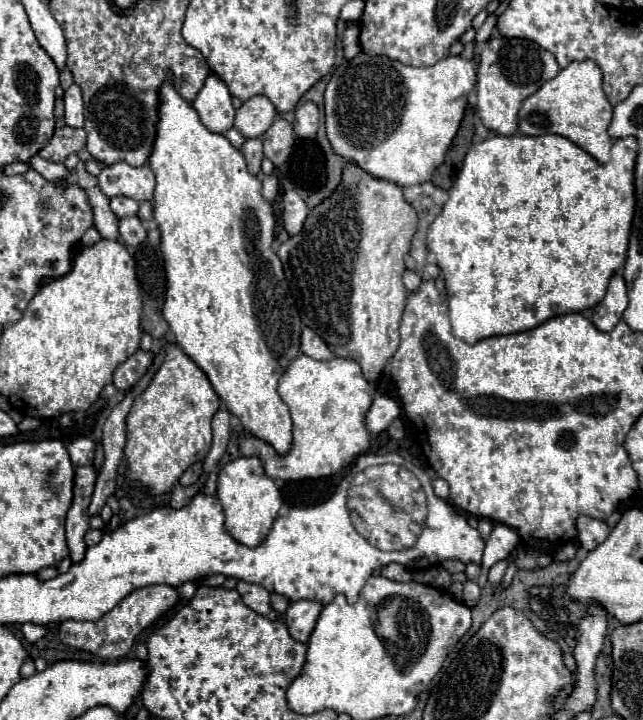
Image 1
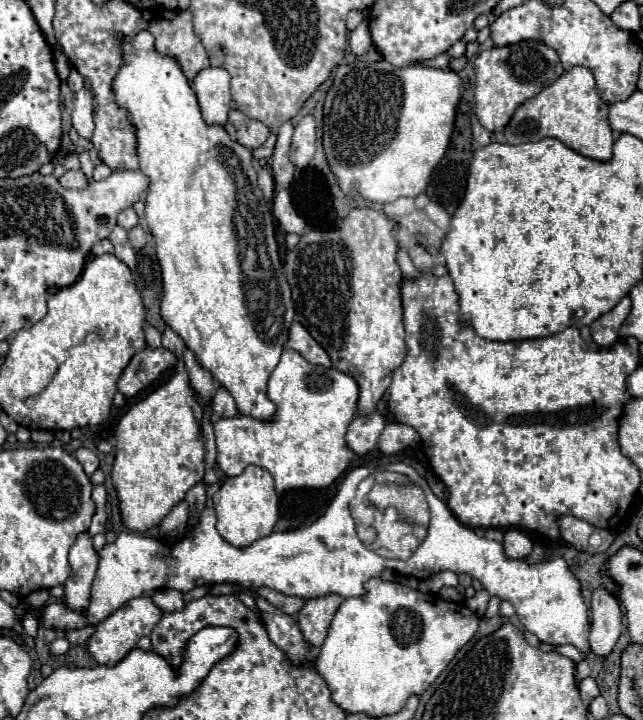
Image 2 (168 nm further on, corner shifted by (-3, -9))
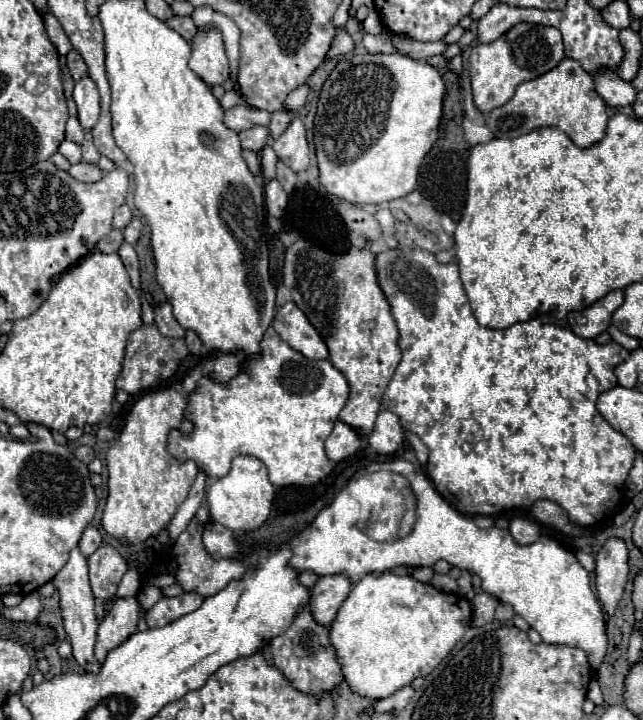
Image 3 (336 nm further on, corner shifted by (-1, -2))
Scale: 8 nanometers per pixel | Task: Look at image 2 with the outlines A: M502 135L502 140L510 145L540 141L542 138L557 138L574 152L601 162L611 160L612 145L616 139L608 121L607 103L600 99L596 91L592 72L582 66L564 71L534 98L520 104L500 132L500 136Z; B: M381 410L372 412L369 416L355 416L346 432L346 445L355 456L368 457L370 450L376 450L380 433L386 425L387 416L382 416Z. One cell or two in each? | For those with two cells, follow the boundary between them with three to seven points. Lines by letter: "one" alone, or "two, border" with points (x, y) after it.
A: one
B: one

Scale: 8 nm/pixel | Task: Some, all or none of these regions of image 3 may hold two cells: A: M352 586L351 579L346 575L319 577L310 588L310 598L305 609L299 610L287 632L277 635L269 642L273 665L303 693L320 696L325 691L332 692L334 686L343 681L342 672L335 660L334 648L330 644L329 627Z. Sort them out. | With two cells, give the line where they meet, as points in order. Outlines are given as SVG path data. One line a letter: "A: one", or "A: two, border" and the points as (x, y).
A: two, border (306, 607), (319, 624), (328, 628)

